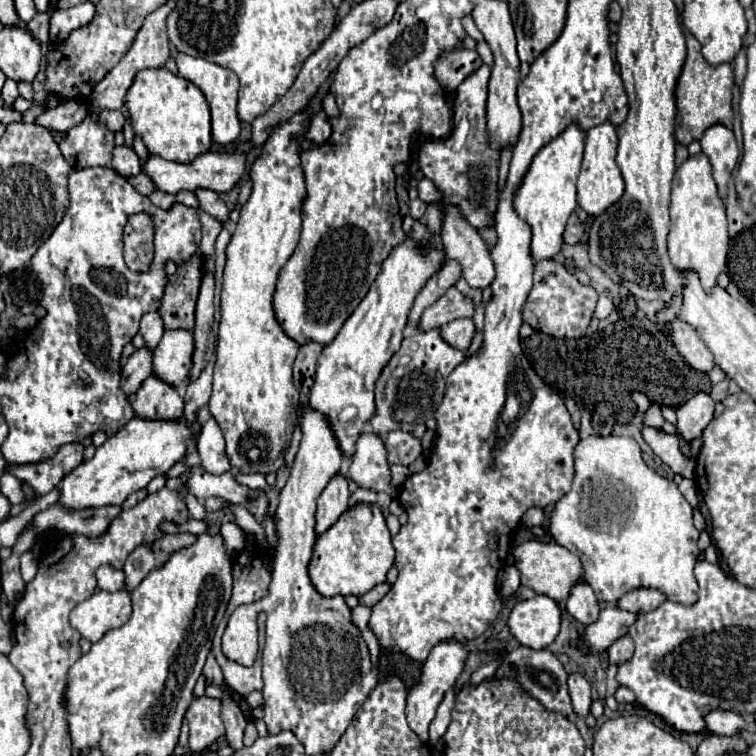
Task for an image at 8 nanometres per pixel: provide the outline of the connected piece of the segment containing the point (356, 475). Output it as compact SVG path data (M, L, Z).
M361 434L361 438L357 440L357 450L351 458L349 478L363 488L387 492L391 496L397 494L397 490L389 484L391 472L387 464L387 450L377 434Z

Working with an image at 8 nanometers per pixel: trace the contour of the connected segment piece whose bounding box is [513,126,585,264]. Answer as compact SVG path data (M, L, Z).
M569 126L553 142L543 146L535 154L529 170L513 194L515 212L531 226L531 258L535 264L541 260L551 260L561 252L565 224L577 208L575 182L583 158L583 138L585 134L577 126Z

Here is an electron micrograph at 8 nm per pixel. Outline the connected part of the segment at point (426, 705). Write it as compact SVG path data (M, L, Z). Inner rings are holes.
M443 640L437 646L433 646L427 662L423 664L423 672L421 672L421 684L417 684L415 688L411 688L411 692L407 694L407 722L413 728L413 732L427 742L427 730L431 720L435 718L435 710L443 698L443 694L457 682L457 678L461 676L465 662L467 662L467 648L463 640Z

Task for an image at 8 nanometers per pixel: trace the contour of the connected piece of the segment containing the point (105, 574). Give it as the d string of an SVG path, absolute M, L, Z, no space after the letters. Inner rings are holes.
M101 566L101 568L97 568L95 576L97 576L97 586L101 590L117 592L117 590L121 590L125 586L123 570L113 570L111 566Z

